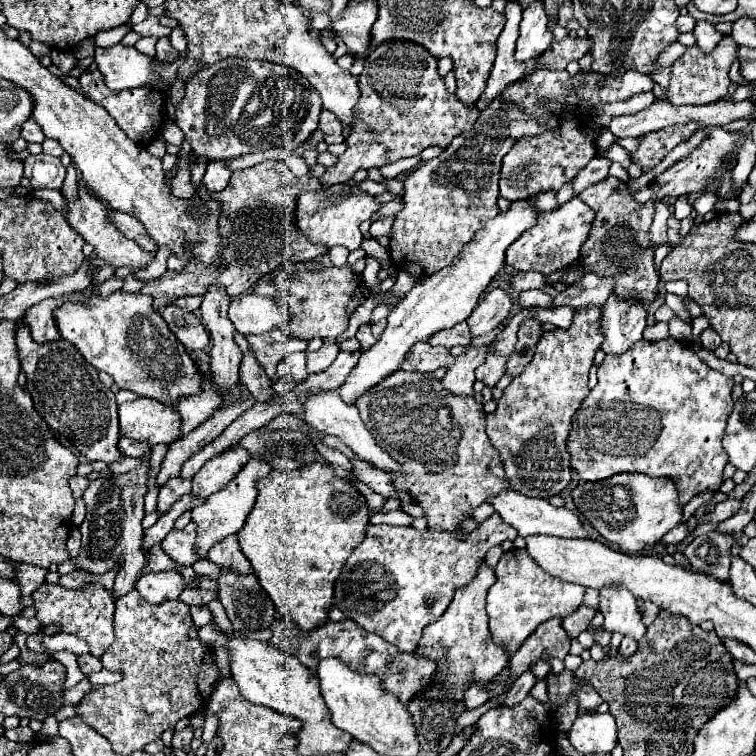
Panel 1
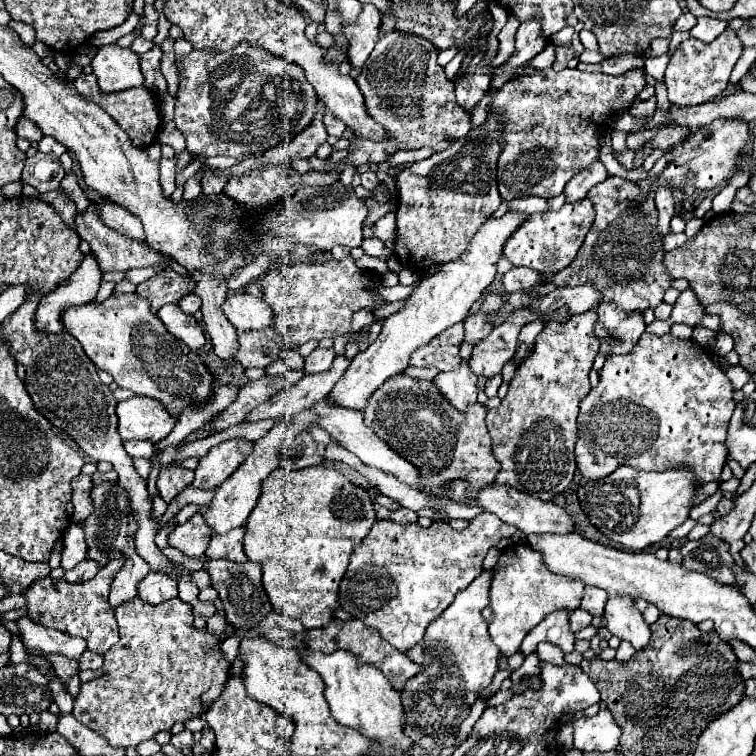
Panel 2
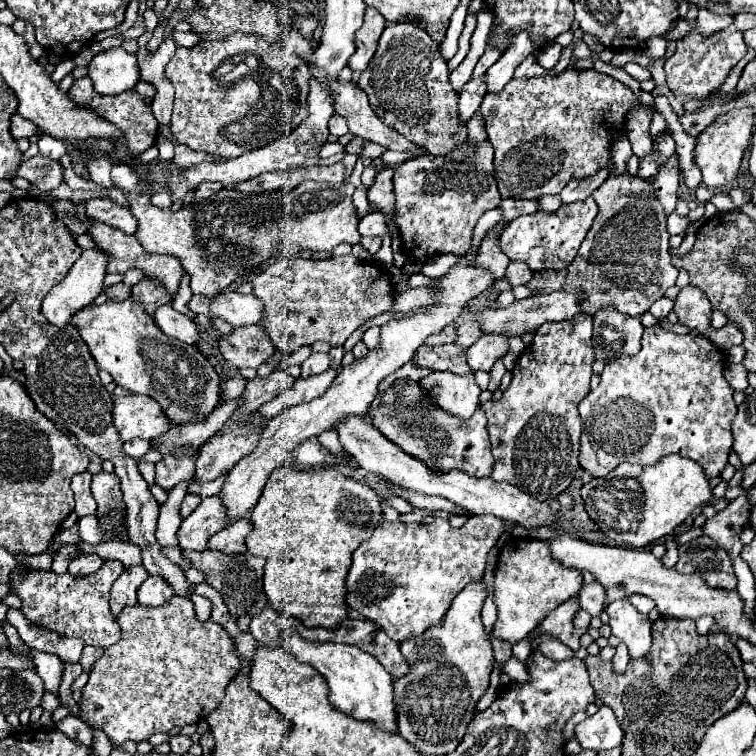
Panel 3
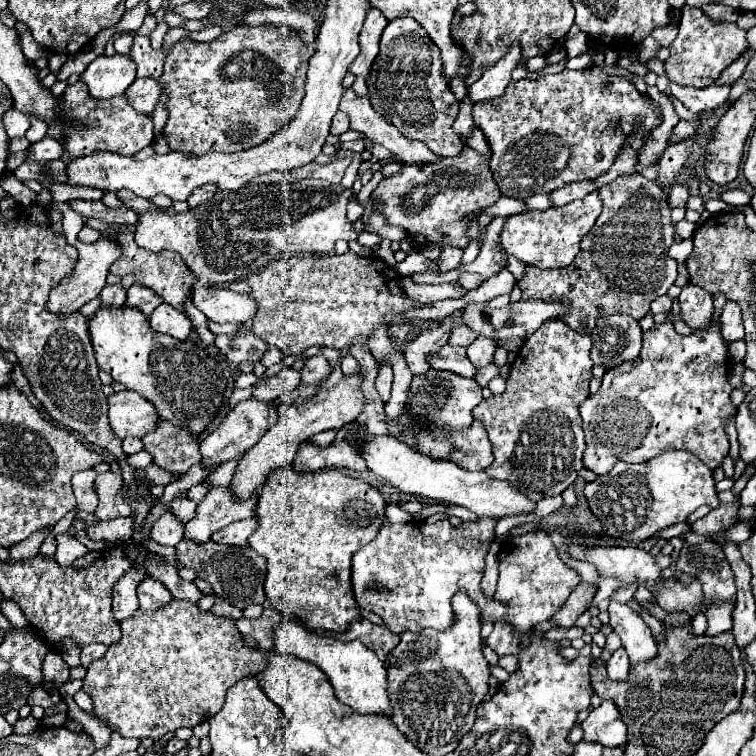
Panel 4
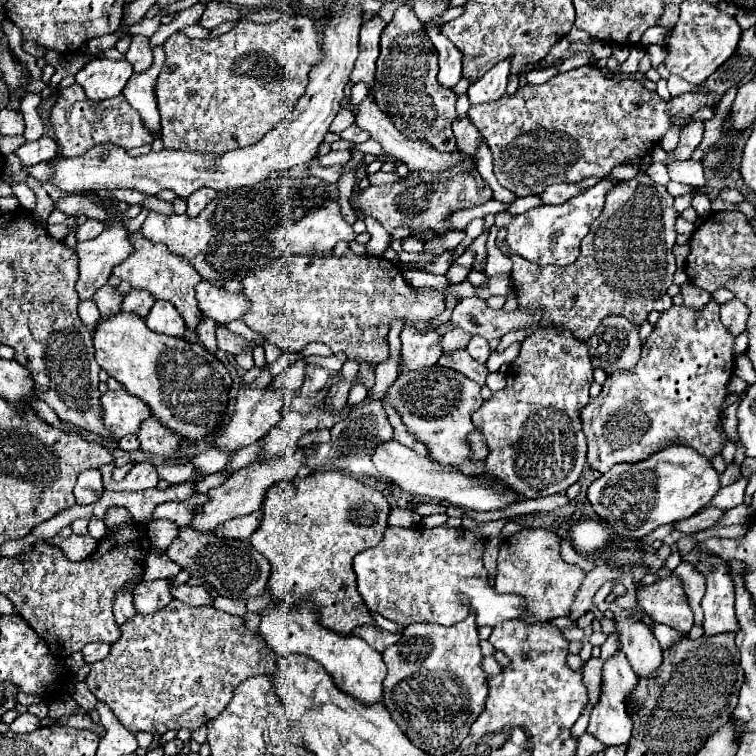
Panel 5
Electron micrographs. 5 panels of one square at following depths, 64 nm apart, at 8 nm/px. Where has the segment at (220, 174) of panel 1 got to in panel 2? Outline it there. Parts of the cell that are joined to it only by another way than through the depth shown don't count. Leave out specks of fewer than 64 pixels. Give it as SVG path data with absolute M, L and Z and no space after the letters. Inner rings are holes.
M208 170L208 174L202 178L202 194L220 194L226 186L226 180L224 178L218 178L214 176L212 170Z

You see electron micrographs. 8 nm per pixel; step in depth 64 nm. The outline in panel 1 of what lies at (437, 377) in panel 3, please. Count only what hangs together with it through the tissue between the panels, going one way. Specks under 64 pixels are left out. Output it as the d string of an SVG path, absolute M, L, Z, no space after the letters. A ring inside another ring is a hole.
M486 346L470 348L466 354L456 358L456 364L446 372L446 376L440 380L446 390L450 390L456 396L474 396L474 370L480 362L484 362Z

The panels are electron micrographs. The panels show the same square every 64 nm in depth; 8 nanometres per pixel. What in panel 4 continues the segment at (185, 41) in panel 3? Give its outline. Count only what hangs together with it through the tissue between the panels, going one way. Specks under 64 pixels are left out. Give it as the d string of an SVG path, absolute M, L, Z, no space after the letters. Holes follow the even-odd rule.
M213 26L206 30L190 32L187 38L190 38L190 40L197 42L207 42L215 40L224 32L226 32L225 28L222 28L220 26Z

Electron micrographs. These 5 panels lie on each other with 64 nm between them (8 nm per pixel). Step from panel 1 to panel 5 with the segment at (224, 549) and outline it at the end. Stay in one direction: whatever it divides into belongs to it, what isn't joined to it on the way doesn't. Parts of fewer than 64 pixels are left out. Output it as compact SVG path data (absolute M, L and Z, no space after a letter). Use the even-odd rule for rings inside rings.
M256 510L250 516L240 516L234 520L226 520L224 524L218 524L216 534L224 536L224 538L236 538L236 540L248 540L252 536L252 532L258 528L258 524L262 522L264 512Z

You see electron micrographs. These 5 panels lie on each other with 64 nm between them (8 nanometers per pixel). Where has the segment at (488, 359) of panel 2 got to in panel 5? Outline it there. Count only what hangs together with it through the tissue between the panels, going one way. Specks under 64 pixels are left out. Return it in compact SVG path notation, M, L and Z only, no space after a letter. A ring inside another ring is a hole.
M472 336L472 338L470 338L470 344L468 344L466 350L470 352L470 356L472 356L474 360L480 360L480 362L486 362L488 356L490 356L488 342L486 342L484 338L480 338L480 336Z

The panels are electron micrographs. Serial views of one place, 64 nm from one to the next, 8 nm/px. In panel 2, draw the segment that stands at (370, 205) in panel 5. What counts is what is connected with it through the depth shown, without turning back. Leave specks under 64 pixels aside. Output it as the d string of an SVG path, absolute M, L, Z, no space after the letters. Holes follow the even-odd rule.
M486 118L480 132L470 130L464 140L456 140L444 152L412 162L396 174L398 232L394 254L406 268L424 272L434 264L460 258L478 228L498 210L502 202L496 182L498 138L496 124Z

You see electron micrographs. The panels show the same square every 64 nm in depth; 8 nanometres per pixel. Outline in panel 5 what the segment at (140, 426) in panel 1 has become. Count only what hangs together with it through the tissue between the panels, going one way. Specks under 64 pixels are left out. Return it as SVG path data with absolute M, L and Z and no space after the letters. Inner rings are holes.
M124 388L104 392L100 396L102 422L106 430L118 440L126 434L136 434L140 422L150 416L150 408L136 396L130 396Z

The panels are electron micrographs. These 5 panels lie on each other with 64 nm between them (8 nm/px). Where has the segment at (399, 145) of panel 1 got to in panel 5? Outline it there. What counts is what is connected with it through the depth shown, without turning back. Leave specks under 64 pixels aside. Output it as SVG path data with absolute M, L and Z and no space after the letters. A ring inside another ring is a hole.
M400 6L380 38L380 60L376 62L374 100L380 110L392 116L394 126L408 139L426 140L440 152L454 152L458 150L452 136L452 122L456 120L456 94L448 88L440 88L436 72L436 50L428 40L424 24L410 8Z

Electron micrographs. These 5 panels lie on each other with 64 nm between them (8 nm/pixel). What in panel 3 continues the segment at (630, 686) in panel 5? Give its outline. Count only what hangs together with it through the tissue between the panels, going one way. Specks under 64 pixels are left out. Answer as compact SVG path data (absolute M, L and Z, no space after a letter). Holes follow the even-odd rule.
M618 644L616 654L612 658L612 670L614 670L614 674L624 674L628 662L630 662L630 656L628 656L628 650L626 650L626 644ZM600 706L596 714L588 716L576 726L576 736L582 748L588 750L610 750L622 744L624 730L620 728L616 714L608 706Z

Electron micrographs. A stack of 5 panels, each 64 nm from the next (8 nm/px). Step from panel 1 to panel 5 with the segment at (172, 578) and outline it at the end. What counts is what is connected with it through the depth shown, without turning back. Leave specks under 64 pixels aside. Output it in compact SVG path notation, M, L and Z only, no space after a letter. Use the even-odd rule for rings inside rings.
M142 580L134 588L134 606L138 614L152 614L172 600L168 580Z

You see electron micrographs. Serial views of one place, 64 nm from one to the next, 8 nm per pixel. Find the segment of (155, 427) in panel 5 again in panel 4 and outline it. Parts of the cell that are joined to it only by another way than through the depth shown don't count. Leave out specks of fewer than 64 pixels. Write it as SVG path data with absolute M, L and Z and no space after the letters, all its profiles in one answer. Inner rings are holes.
M164 420L156 424L154 432L142 436L142 444L154 456L154 462L168 472L186 474L200 460L198 436Z

